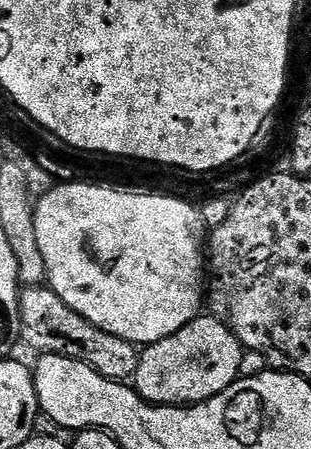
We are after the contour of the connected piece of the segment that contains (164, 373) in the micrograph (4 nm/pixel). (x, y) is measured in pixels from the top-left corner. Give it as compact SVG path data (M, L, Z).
M202 319L180 335L145 350L130 372L128 388L143 405L152 409L195 409L235 384L239 376L238 357L239 350L226 329Z

